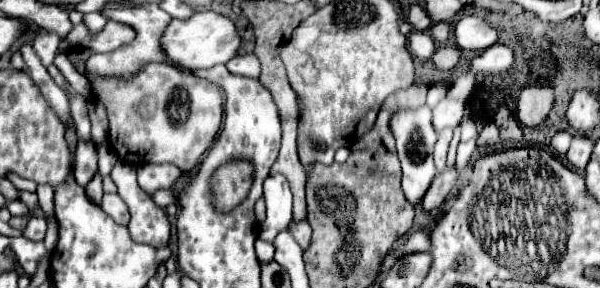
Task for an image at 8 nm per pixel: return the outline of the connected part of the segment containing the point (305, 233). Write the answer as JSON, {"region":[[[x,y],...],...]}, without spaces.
{"region":[[[305,219],[301,221],[301,225],[293,225],[293,223],[291,223],[289,231],[291,231],[291,235],[295,237],[295,241],[301,245],[301,249],[305,249],[305,247],[309,245],[309,239],[311,239],[311,227],[307,225]]]}

